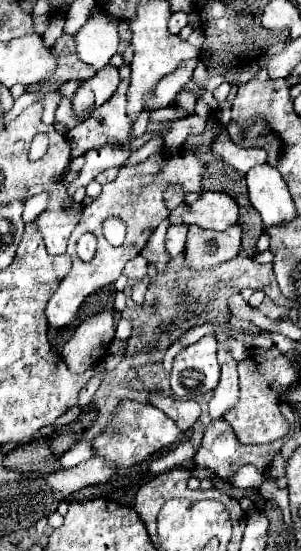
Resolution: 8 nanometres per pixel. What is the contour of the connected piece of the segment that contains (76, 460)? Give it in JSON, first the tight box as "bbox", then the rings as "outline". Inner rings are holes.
{"bbox":[58,442,94,468],"outline":[[[86,442],[86,444],[76,444],[76,446],[72,446],[66,454],[62,454],[60,458],[58,458],[58,464],[60,464],[60,468],[72,468],[72,466],[76,466],[76,464],[80,464],[82,460],[88,460],[88,458],[92,458],[94,456],[94,450],[90,448],[90,442]]]}

